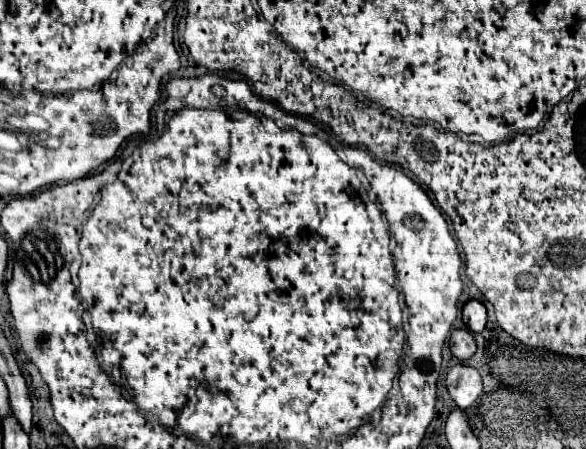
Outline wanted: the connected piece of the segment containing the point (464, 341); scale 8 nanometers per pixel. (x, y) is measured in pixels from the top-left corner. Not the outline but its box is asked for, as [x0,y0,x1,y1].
[450,328,476,362]

